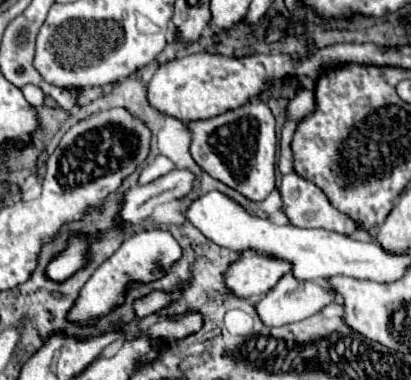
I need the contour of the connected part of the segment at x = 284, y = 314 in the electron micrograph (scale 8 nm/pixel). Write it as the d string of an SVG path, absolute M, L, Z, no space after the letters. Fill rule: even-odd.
M287 273L279 279L279 283L267 295L261 297L261 301L255 305L255 311L257 311L259 319L263 321L263 325L281 327L281 325L289 325L295 321L303 321L303 319L319 313L333 299L335 299L335 293L329 287L315 283L315 281L299 281L291 273Z

